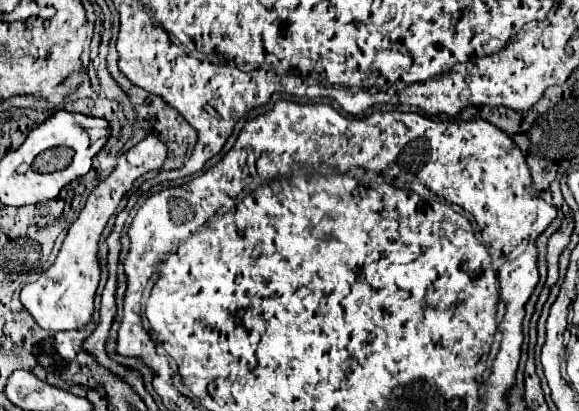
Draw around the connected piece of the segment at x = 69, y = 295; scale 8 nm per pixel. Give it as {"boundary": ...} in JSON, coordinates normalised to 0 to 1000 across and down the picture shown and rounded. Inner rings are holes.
{"boundary":[[[257,326],[231,358],[225,358],[218,372],[207,377],[200,411],[162,455],[155,470],[138,528],[124,543],[104,620],[97,640],[59,689],[41,693],[35,708],[35,732],[41,752],[55,766],[55,776],[79,805],[121,805],[135,800],[155,786],[159,757],[162,757],[162,713],[173,684],[173,650],[169,650],[169,582],[200,513],[207,484],[218,474],[218,465],[228,455],[228,445],[245,431],[249,421],[263,411],[276,411],[288,382],[288,358],[269,333]]]}

